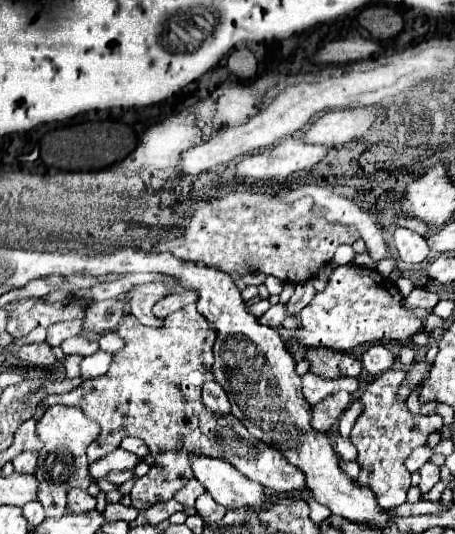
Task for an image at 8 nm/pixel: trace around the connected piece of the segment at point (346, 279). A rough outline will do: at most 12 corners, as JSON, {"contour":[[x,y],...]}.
{"contour":[[337,266],[299,312],[303,346],[407,342],[423,322],[377,270]]}

